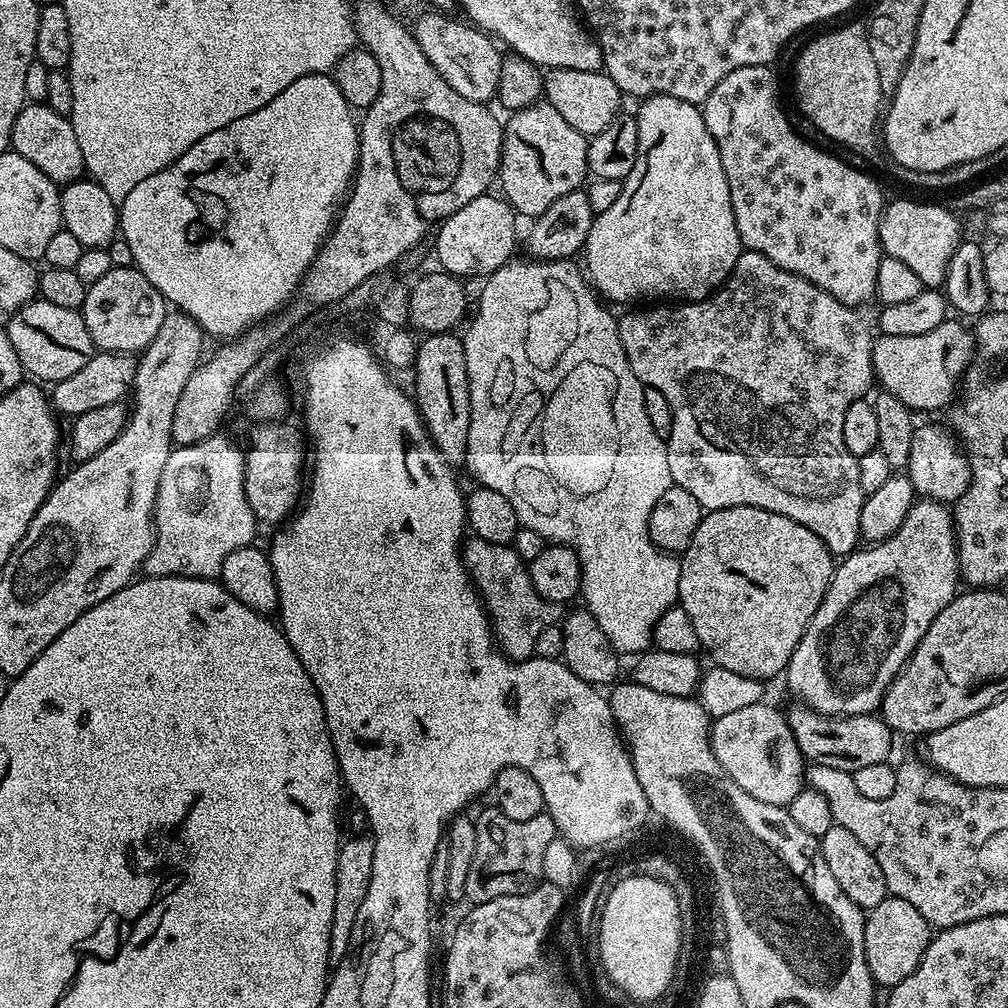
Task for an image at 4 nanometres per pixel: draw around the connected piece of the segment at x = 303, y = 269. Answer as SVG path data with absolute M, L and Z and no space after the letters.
M331 75L303 76L298 78L298 82L290 82L290 86L286 86L278 98L266 102L264 108L246 114L222 130L214 130L214 134L206 134L206 138L194 142L194 146L190 146L190 150L186 150L186 154L178 157L173 164L138 182L138 186L134 186L134 190L130 190L130 194L126 194L124 201L118 205L118 232L126 246L130 246L130 254L134 254L134 267L147 278L150 286L154 286L154 290L164 295L173 309L194 318L194 322L198 322L200 329L209 337L239 337L253 324L279 313L276 311L291 296L293 299L301 280L308 274L308 267L320 253L321 244L328 239L334 223L334 209L345 199L355 177L356 164L360 161L360 134L357 121L352 121L352 116L353 109L348 107L346 98L342 98L342 90L338 90Z

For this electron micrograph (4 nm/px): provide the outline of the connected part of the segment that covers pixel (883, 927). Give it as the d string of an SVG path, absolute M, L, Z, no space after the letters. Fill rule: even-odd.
M891 894L884 897L878 906L867 909L864 917L864 937L866 938L866 966L870 966L872 979L881 989L891 990L902 978L910 978L916 967L922 962L922 954L926 954L928 944L934 935L933 929L918 914L906 898L898 898Z

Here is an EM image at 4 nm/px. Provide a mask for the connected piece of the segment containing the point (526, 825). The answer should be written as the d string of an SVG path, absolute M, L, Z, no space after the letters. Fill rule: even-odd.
M489 806L480 817L475 817L474 823L474 862L470 862L470 875L467 876L464 887L469 905L526 894L544 880L542 857L546 846L550 846L550 842L558 836L554 818L547 811L518 822L518 818L506 818L506 814L502 814L499 808Z

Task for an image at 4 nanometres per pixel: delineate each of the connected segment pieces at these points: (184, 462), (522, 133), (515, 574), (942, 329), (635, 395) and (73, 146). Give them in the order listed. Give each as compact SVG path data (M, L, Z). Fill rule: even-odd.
M217 434L206 438L197 444L182 444L173 447L170 458L166 458L166 466L162 469L162 478L158 482L158 494L156 495L156 509L152 512L154 521L154 539L150 554L144 560L143 571L150 576L185 576L186 578L202 578L203 580L216 580L219 577L222 566L230 554L239 548L247 548L253 543L258 529L258 521L250 510L250 502L246 502L246 490L244 489L244 452L236 449L236 444L228 436Z
M537 102L528 108L515 109L509 116L512 117L508 124L506 120L503 125L504 141L500 150L498 188L500 184L499 191L503 199L507 200L521 217L535 218L541 216L558 198L562 198L562 194L575 192L585 183L584 176L589 175L589 137L574 130L574 126L570 126L570 122L566 122L566 118L562 118L562 114L558 114L558 110L551 108L547 102Z
M473 535L463 541L462 555L464 566L484 602L484 611L488 614L488 622L492 626L492 634L500 651L513 662L529 659L536 651L538 634L542 630L553 627L561 619L561 609L546 598L542 598L538 590L534 590L534 582L530 582L527 563L509 545L486 542Z
M949 318L934 326L930 334L909 334L907 338L894 338L883 334L877 335L872 342L872 374L875 383L881 389L894 394L900 402L913 413L936 412L939 408L947 409L957 399L958 389L964 379L964 371L972 363L974 355L974 336L959 324L961 321Z
M523 259L509 260L483 281L484 289L481 290L480 301L476 304L476 317L473 318L472 325L462 332L470 390L470 438L466 468L476 475L477 485L498 490L498 494L502 494L502 498L506 498L506 502L514 506L516 519L523 527L542 534L546 542L566 544L576 552L576 556L580 559L580 596L588 612L594 614L594 618L598 618L598 626L602 626L606 638L610 638L617 652L639 654L652 644L652 631L658 618L680 598L678 594L680 561L673 553L656 548L648 533L650 510L654 510L658 498L662 498L662 494L666 494L666 490L673 487L668 445L665 437L654 434L654 426L650 426L650 417L646 414L644 401L645 387L634 374L634 370L630 370L626 350L620 341L617 317L615 315L612 317L603 308L605 305L601 297L594 291L585 273L581 269L579 272L572 265L571 259Z
M46 102L25 103L24 109L18 114L18 118L14 118L10 148L11 151L17 152L22 158L26 158L26 162L38 166L38 170L42 170L42 174L46 174L46 178L50 178L53 184L57 186L72 184L85 175L82 150L78 146L78 137L74 134L71 119L55 112Z

